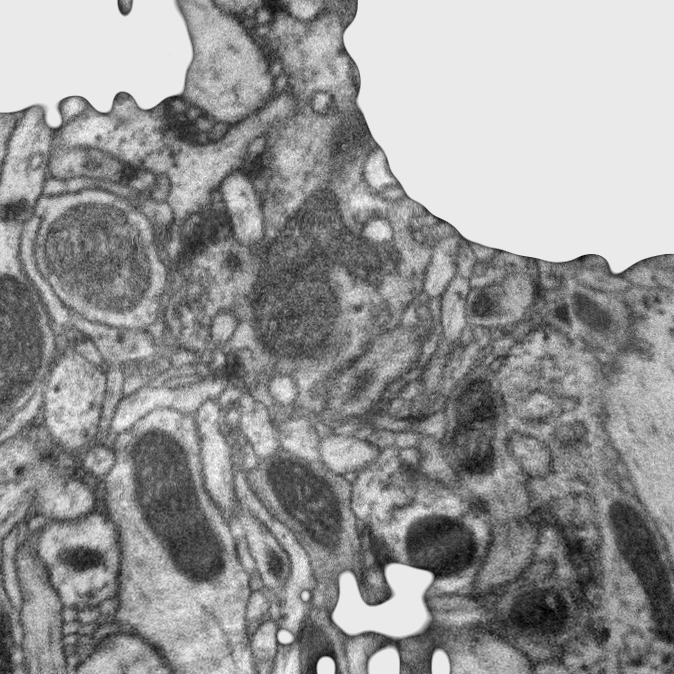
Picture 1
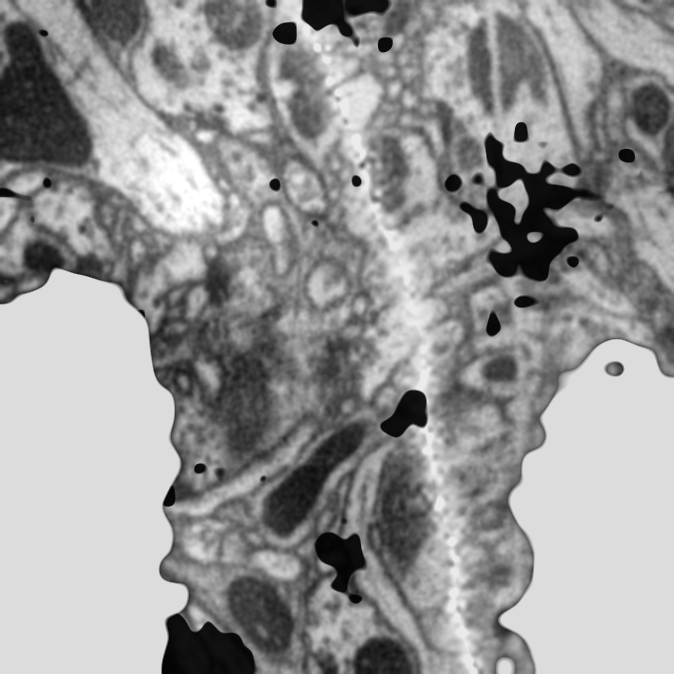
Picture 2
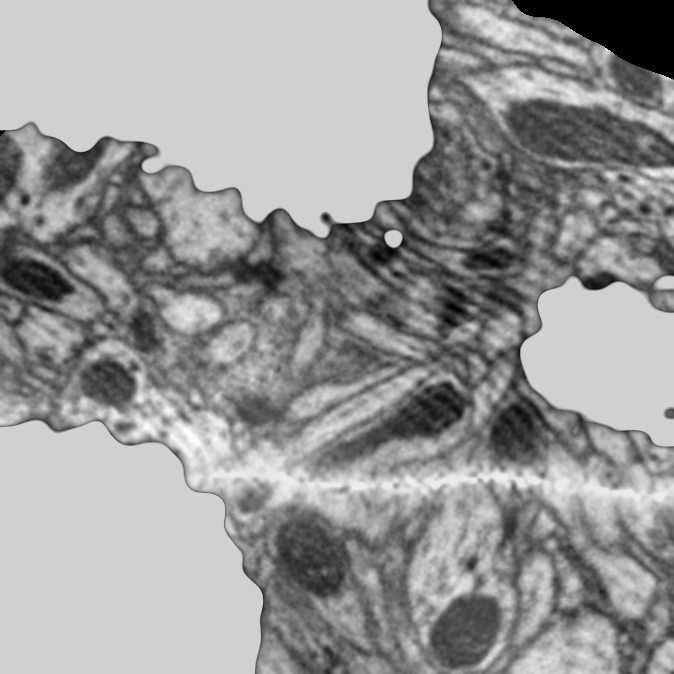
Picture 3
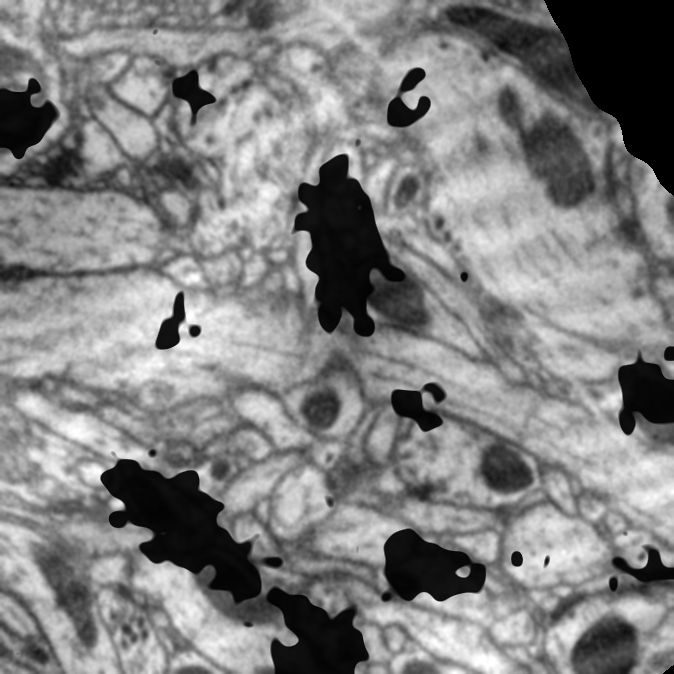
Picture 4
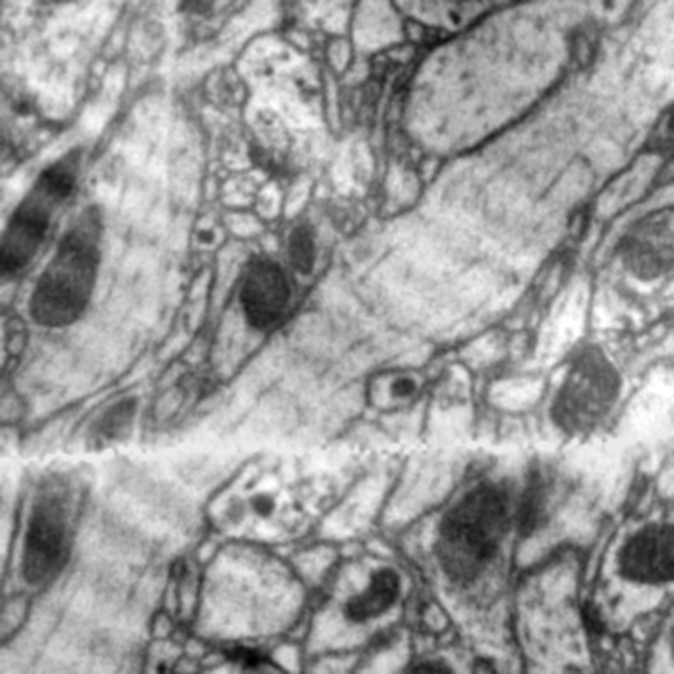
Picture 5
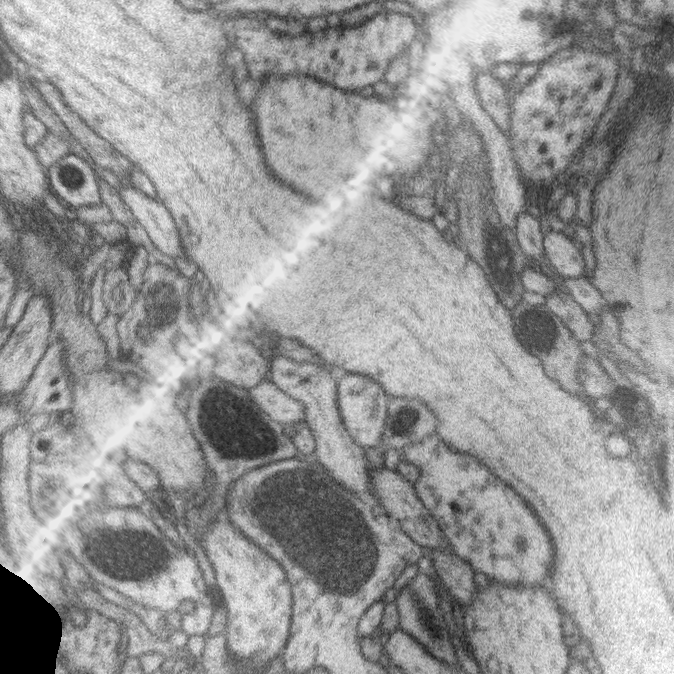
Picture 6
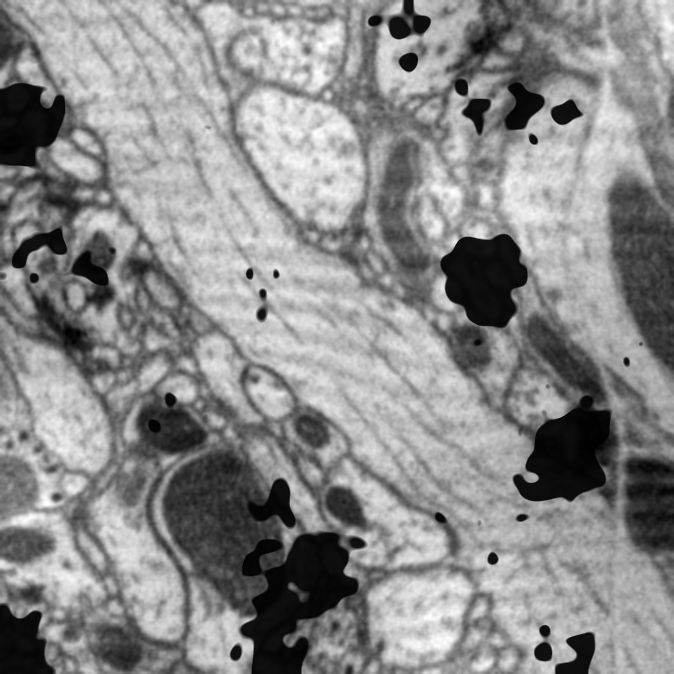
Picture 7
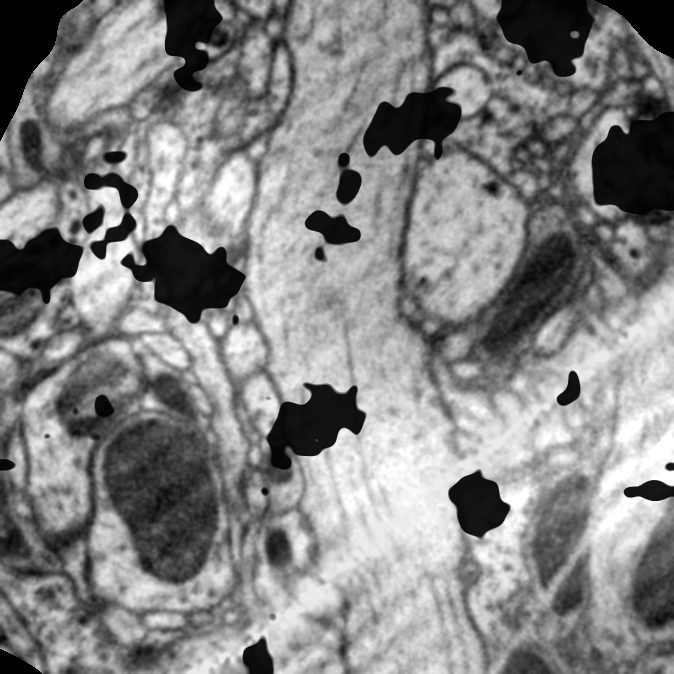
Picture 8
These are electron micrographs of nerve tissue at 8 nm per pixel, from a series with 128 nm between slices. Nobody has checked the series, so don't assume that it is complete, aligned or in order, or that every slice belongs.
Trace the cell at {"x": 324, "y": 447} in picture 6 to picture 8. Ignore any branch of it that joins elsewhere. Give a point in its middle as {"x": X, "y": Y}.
{"x": 244, "y": 349}

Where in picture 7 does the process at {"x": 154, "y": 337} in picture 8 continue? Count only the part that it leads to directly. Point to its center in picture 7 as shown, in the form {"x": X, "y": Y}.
{"x": 177, "y": 387}

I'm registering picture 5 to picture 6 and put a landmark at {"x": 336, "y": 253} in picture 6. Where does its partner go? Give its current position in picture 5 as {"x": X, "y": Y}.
{"x": 462, "y": 243}

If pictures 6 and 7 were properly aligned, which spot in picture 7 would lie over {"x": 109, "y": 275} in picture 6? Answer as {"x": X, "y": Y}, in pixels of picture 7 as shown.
{"x": 20, "y": 229}

